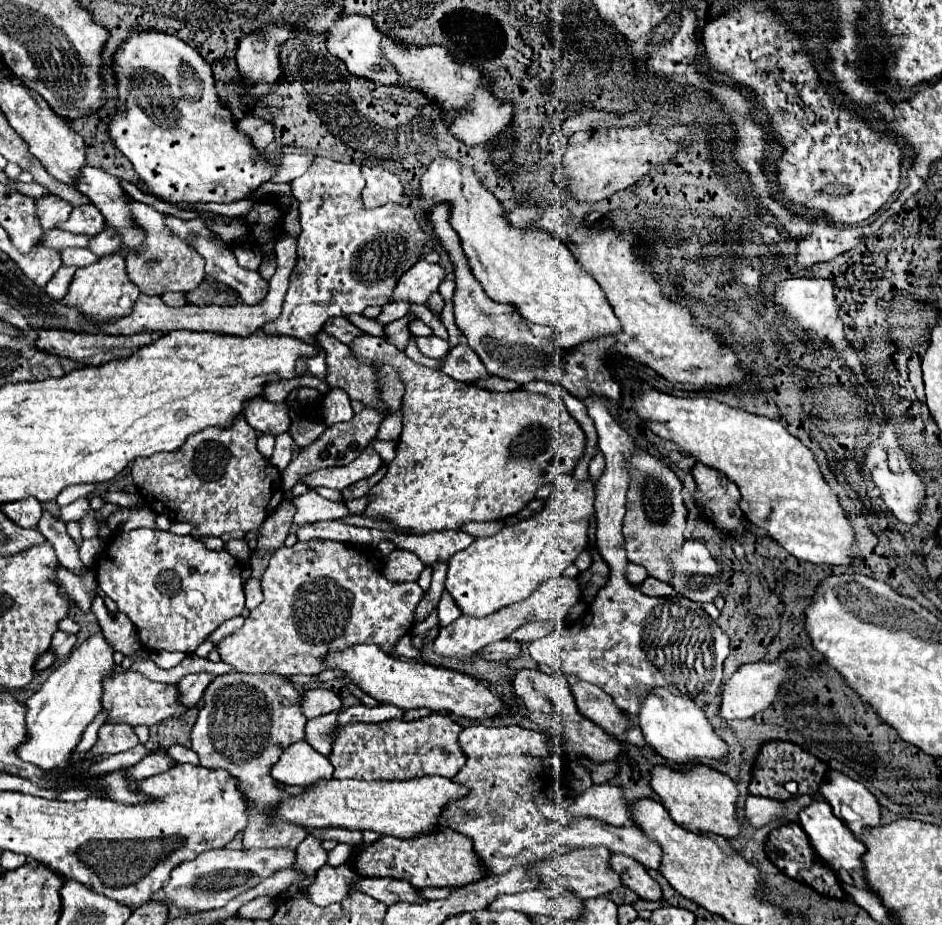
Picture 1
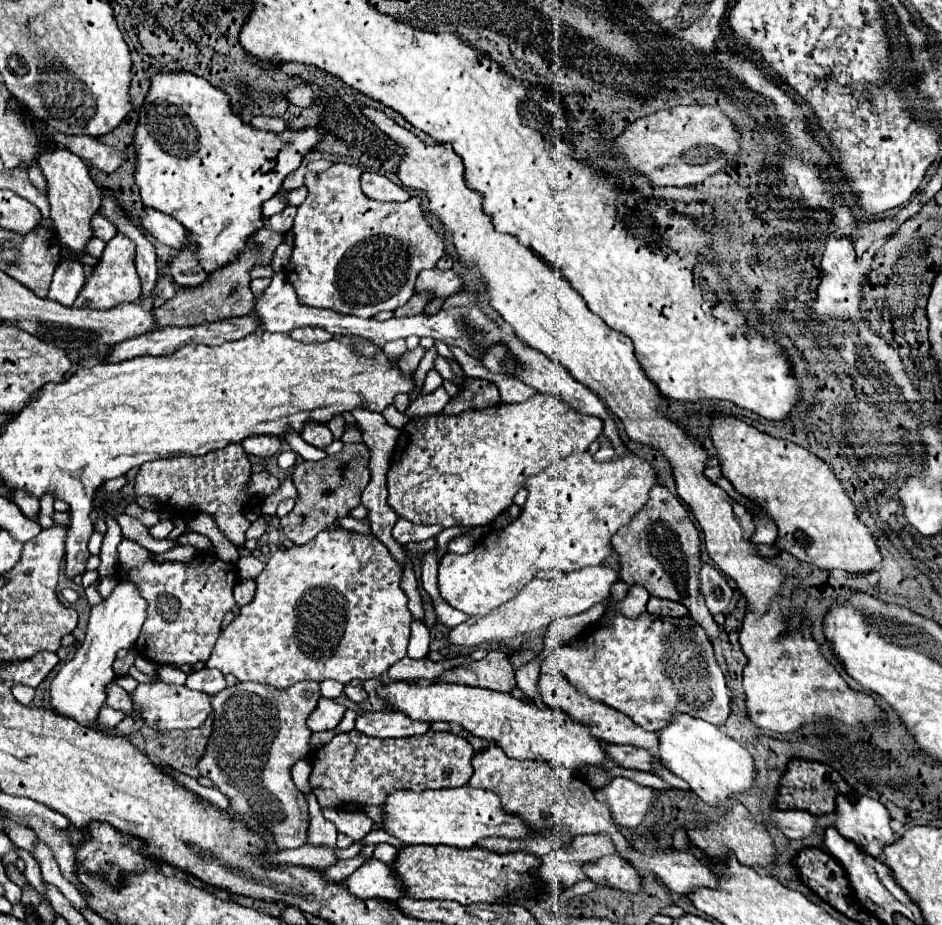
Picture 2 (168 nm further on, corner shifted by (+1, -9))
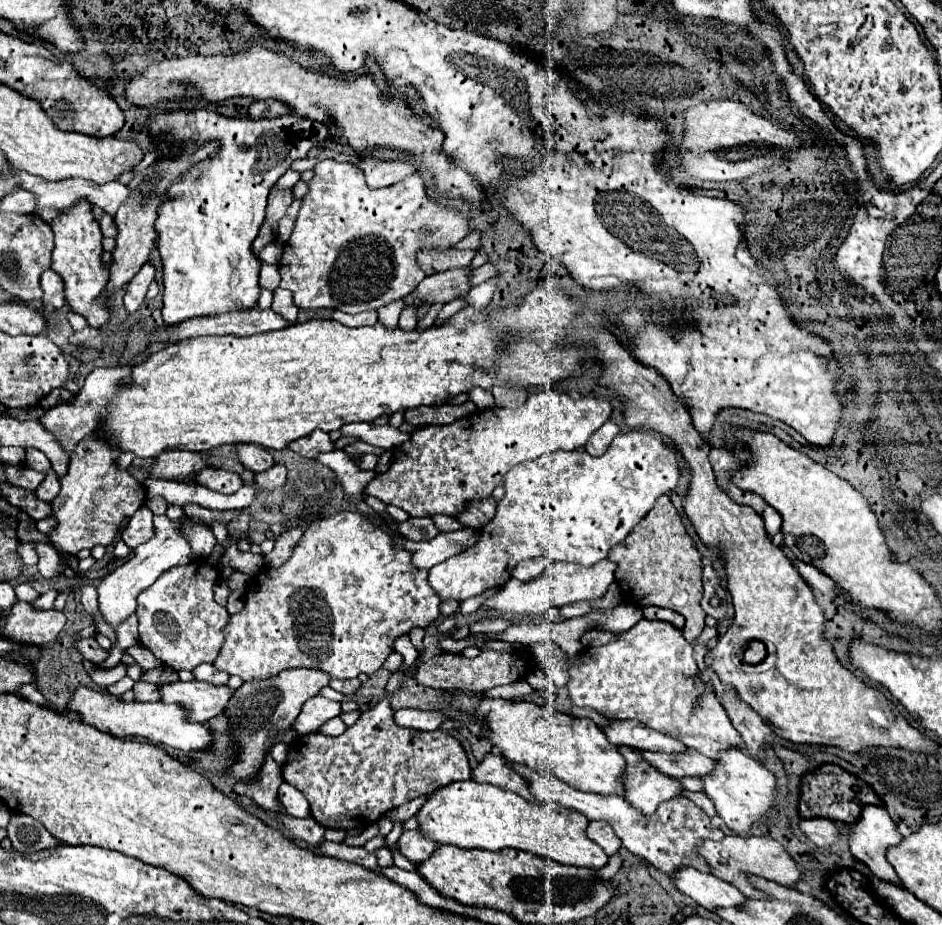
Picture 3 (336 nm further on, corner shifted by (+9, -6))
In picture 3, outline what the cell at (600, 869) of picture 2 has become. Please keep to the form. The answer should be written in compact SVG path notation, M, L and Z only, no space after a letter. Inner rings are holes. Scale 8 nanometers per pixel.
M473 779L455 781L427 795L423 807L415 813L421 835L433 839L441 845L457 845L457 847L479 847L479 849L521 849L527 853L537 853L549 857L557 863L589 867L597 871L605 867L609 857L585 837L587 817L561 807L559 803L543 803L541 807L531 805L523 797L513 791L499 789L495 785L475 783Z

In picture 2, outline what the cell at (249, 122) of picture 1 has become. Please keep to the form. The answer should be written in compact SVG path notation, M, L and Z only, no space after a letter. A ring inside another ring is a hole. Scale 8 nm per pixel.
M255 116L251 120L251 126L259 130L269 130L269 132L283 132L287 128L287 122L277 116Z

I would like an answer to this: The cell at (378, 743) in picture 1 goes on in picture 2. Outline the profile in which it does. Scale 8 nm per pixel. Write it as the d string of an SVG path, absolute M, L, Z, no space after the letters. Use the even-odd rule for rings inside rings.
M357 730L335 734L327 744L309 754L313 774L309 782L317 786L321 808L343 808L343 804L383 806L393 790L435 790L465 786L473 774L471 744L453 732L427 732L409 738L371 738Z

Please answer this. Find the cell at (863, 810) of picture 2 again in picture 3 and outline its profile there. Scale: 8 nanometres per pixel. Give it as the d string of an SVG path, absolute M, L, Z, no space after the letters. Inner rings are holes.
M865 805L861 817L849 829L849 847L853 857L865 863L873 875L893 883L899 883L899 877L889 865L885 849L899 841L901 835L897 825L881 805Z

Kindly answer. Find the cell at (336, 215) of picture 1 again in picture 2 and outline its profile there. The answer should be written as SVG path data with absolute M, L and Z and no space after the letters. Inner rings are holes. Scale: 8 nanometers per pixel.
M343 162L325 172L309 172L305 176L309 194L295 216L295 244L285 276L297 298L309 300L311 308L331 308L341 314L371 318L381 310L397 310L415 294L417 274L425 268L435 268L445 256L445 240L427 222L419 196L411 196L405 202L377 202L363 194L359 176L361 170L357 166Z

